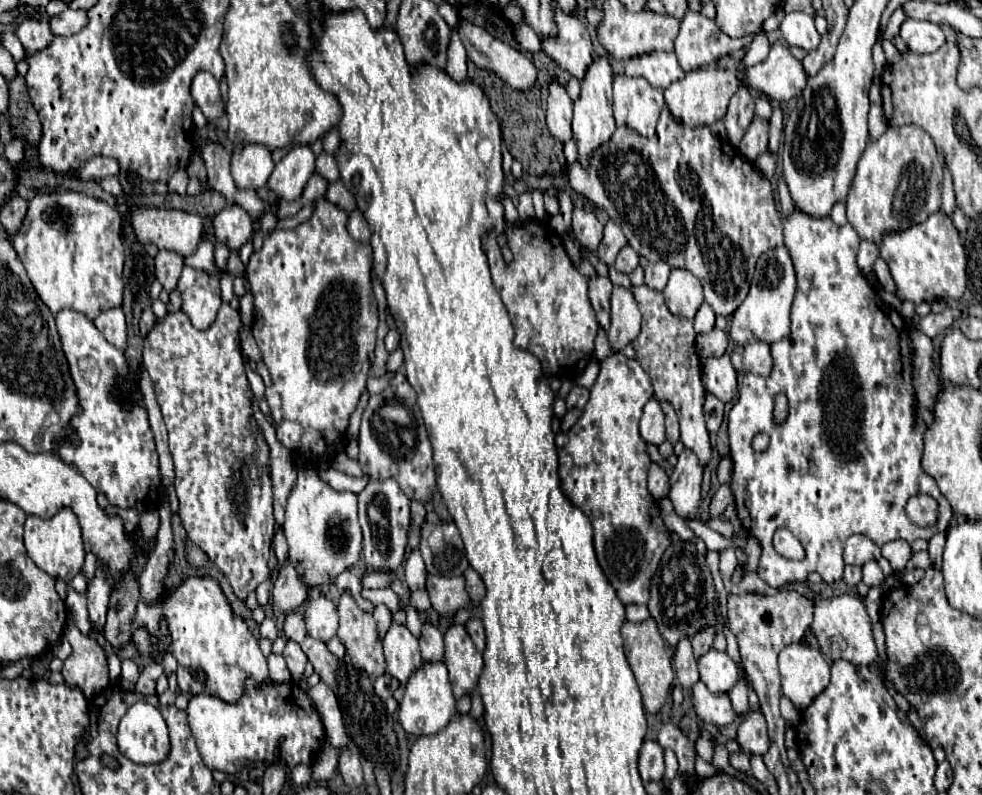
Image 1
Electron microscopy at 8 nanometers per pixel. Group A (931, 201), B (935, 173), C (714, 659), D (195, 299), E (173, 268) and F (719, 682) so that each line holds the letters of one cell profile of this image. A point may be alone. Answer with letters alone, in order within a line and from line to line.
A B
C F
D
E

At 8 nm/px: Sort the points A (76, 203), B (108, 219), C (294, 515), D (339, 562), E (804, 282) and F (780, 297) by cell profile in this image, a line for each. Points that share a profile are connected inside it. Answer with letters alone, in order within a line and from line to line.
A B
C D
E
F

